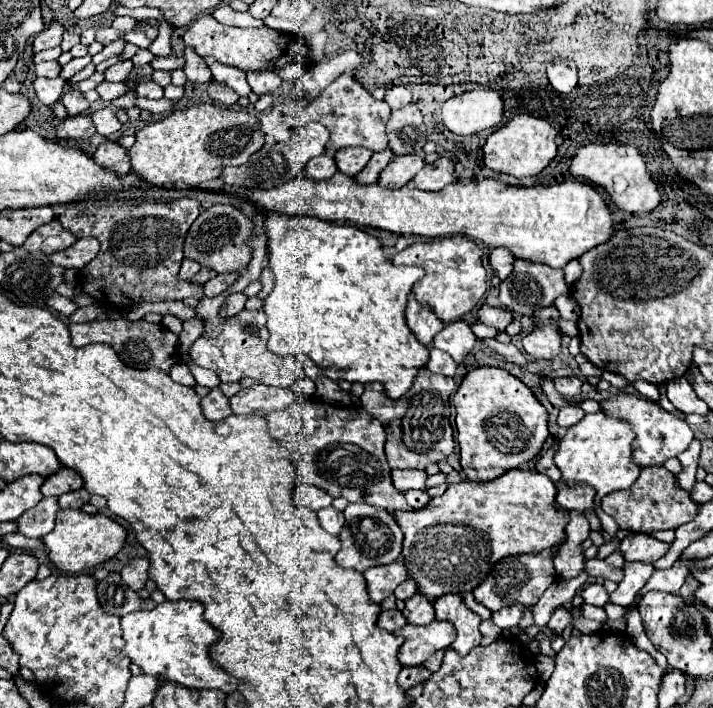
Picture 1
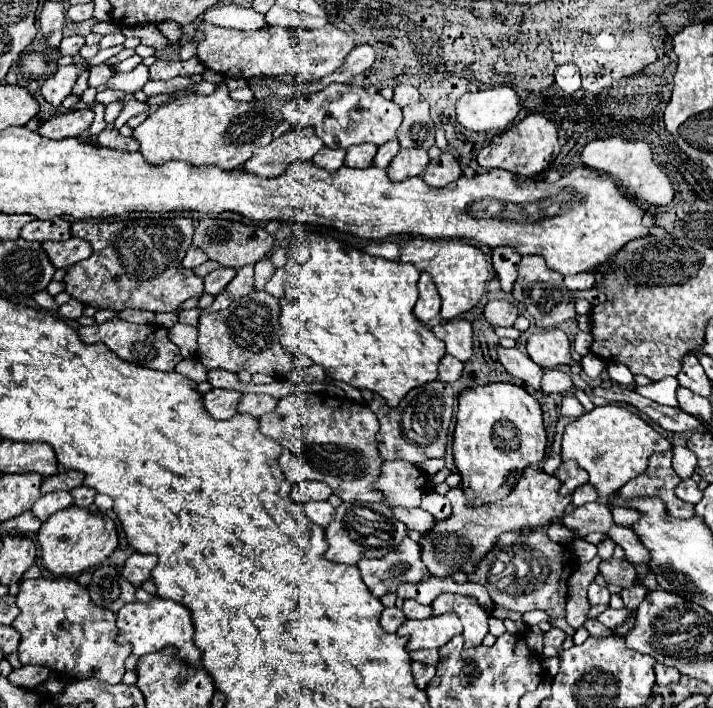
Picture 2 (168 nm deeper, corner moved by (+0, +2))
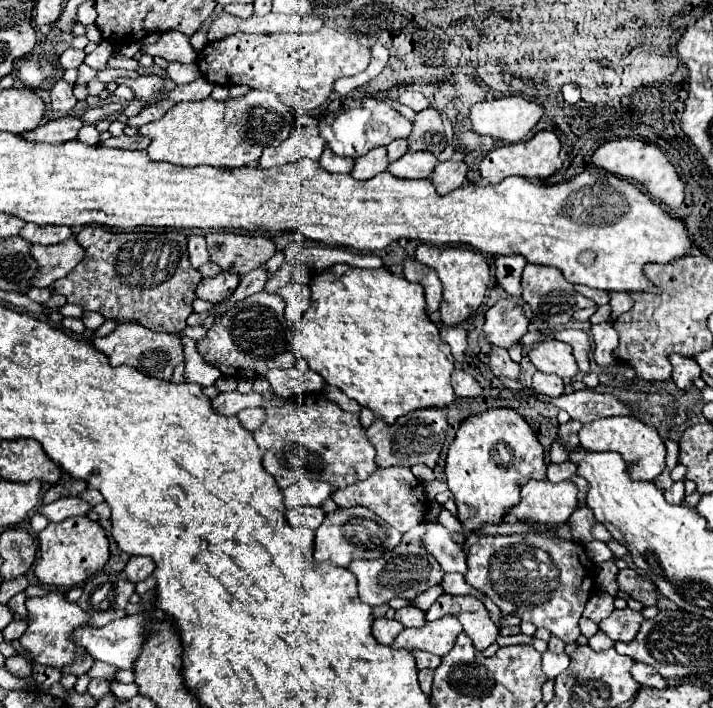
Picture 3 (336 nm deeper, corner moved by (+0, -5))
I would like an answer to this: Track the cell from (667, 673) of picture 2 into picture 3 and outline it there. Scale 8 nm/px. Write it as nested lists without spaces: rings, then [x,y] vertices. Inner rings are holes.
[[[634,662],[634,666],[632,666],[632,676],[634,676],[636,682],[642,684],[642,686],[652,686],[652,688],[666,688],[666,686],[668,686],[666,680],[664,680],[652,666],[648,666],[648,664],[644,664],[644,662]]]

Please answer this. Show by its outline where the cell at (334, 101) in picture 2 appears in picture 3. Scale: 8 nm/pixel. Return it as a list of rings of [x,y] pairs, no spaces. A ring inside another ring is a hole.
[[[362,98],[362,106],[348,108],[342,114],[326,114],[320,120],[320,134],[328,142],[328,148],[338,156],[360,158],[368,154],[372,148],[388,146],[392,140],[408,138],[412,130],[412,122],[406,120],[400,112],[396,112],[388,102],[376,98]]]

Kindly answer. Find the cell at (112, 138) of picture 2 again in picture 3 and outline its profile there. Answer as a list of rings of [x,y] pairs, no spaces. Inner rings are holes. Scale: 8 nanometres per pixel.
[[[118,136],[118,138],[108,138],[102,142],[102,146],[108,146],[108,148],[124,148],[124,150],[146,150],[150,144],[150,138],[144,138],[144,136]]]

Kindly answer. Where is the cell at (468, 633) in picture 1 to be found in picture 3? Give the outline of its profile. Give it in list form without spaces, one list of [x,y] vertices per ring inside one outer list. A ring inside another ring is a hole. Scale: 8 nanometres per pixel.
[[[442,594],[426,612],[426,620],[438,620],[446,614],[456,614],[464,626],[464,632],[472,638],[476,650],[486,650],[500,630],[490,620],[490,612],[476,596],[450,596]]]

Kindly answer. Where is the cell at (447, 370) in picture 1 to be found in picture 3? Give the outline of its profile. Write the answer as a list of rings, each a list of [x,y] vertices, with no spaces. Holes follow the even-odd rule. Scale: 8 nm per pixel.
[[[460,368],[454,370],[454,374],[452,374],[452,388],[454,388],[456,396],[464,396],[464,398],[480,398],[480,396],[484,396],[484,390],[476,382],[476,378],[472,378],[470,374],[466,374]]]

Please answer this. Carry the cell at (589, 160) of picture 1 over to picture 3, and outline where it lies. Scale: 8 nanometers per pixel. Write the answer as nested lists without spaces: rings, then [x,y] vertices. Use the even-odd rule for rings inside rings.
[[[622,138],[622,140],[612,140],[604,142],[592,156],[594,164],[620,176],[626,180],[632,180],[640,184],[652,200],[666,204],[668,208],[678,208],[684,202],[684,182],[680,180],[676,168],[670,164],[666,154],[650,142],[644,142],[642,138]]]

